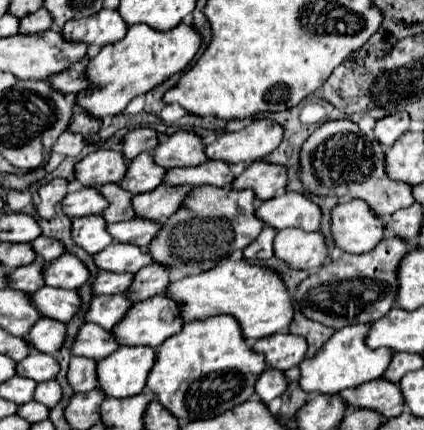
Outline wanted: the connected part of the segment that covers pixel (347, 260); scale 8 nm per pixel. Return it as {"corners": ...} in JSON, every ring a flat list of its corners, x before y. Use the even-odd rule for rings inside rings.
{"corners":[[394,236,390,238,382,238,378,242,378,246,370,252,364,254,342,254,338,260,332,260,324,266,320,266,314,274,310,274,306,280,302,280,296,288,296,296,294,296,294,304,296,308,310,320,320,322,328,328,340,330,344,326,354,326,354,324,368,324,368,320,378,320,380,316,384,316,384,312,388,312,394,306,394,298,396,298,396,268,402,260,402,256,408,252,406,250,408,244,404,244,402,240,396,240]]}

